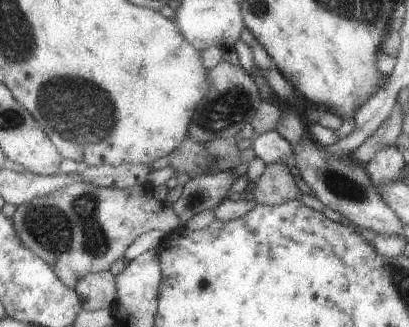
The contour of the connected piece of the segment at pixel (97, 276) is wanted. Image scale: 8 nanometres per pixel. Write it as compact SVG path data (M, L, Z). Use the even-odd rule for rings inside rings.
M108 271L90 272L74 284L73 290L84 311L106 309L114 299L114 276Z

